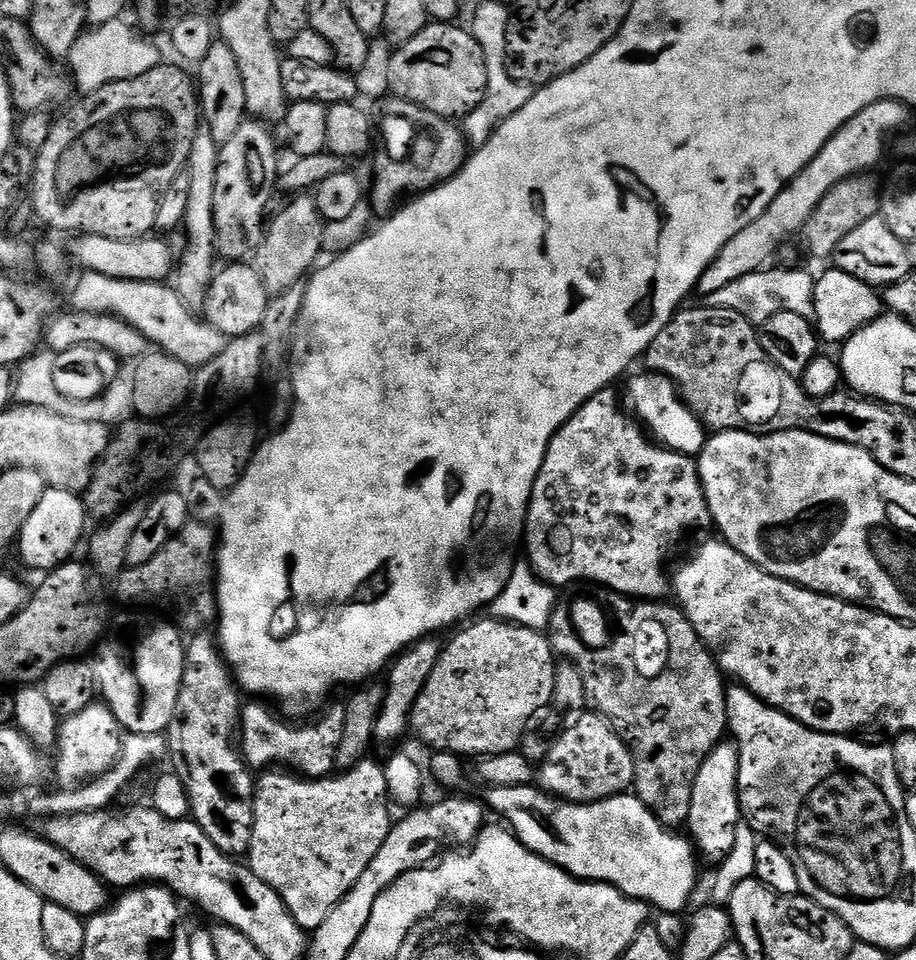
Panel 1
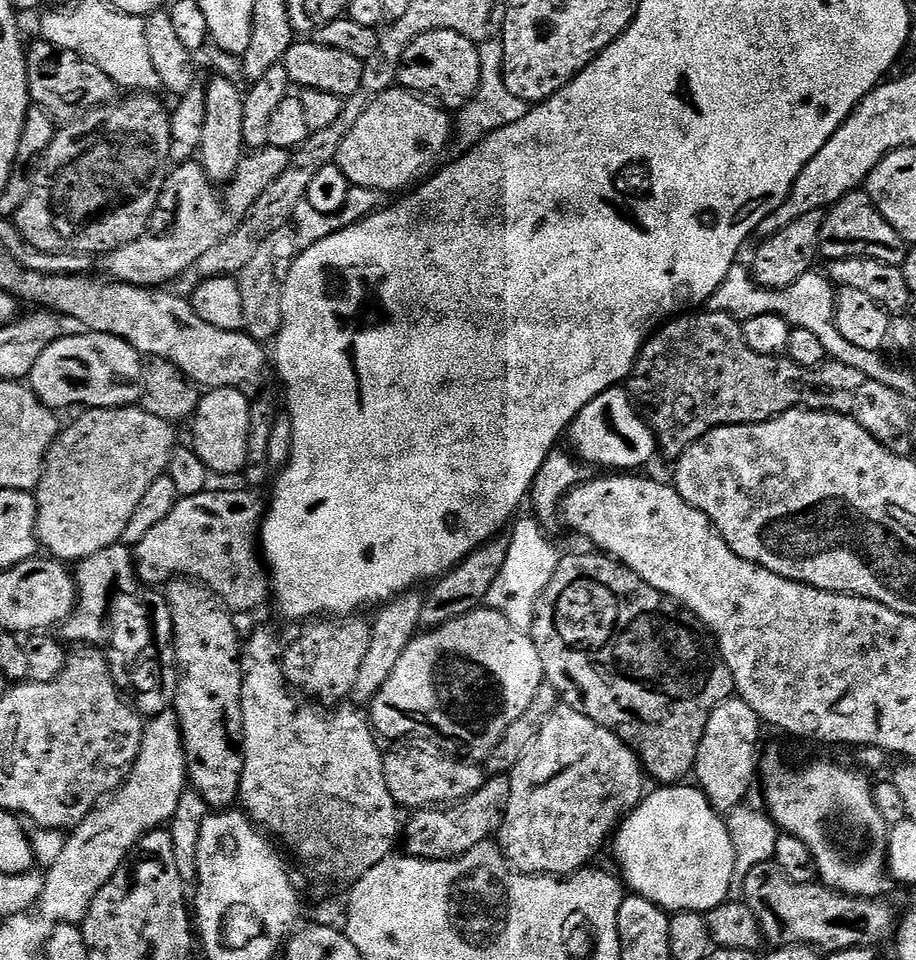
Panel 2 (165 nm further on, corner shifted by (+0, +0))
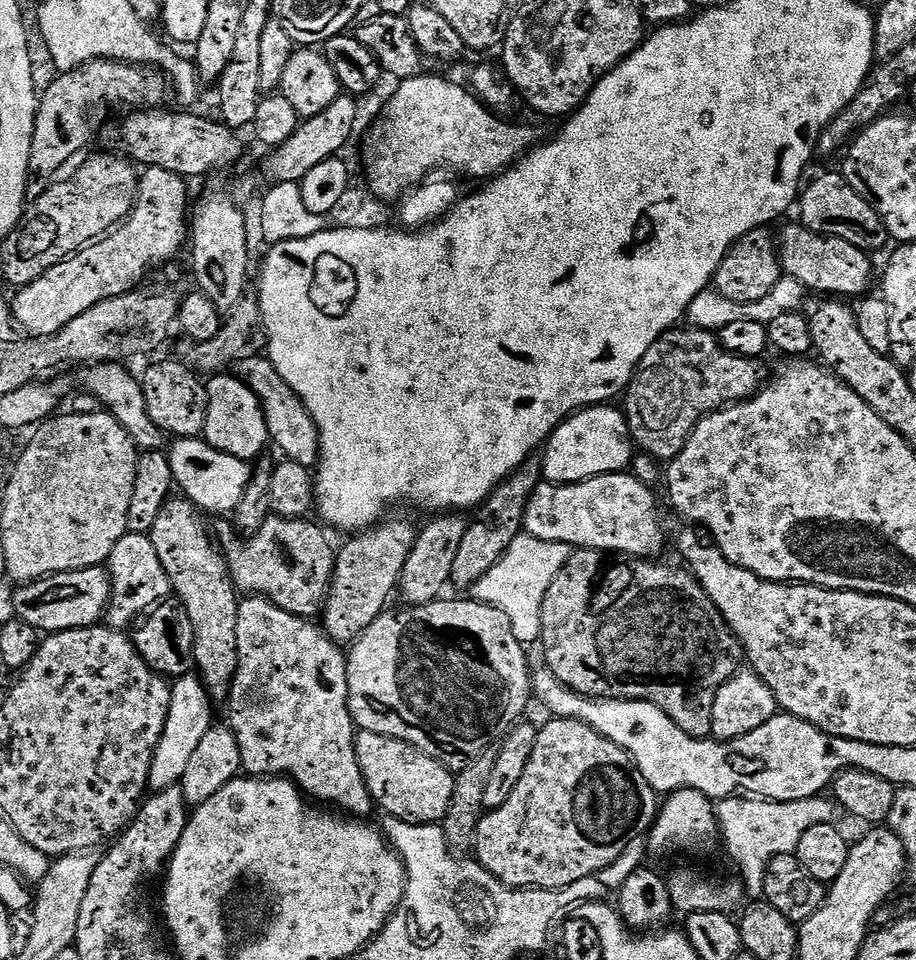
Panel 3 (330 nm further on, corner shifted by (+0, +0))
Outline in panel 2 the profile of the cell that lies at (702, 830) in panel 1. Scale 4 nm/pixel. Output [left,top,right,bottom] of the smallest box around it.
[694,698,762,814]

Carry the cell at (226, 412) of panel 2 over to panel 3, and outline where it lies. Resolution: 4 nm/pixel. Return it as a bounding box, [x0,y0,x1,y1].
[202,374,269,462]

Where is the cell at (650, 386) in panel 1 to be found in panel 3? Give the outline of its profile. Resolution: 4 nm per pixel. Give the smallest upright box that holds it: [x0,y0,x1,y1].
[542,404,634,484]

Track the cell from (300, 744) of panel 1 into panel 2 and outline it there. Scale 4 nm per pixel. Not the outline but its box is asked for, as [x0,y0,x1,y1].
[282,614,372,706]

